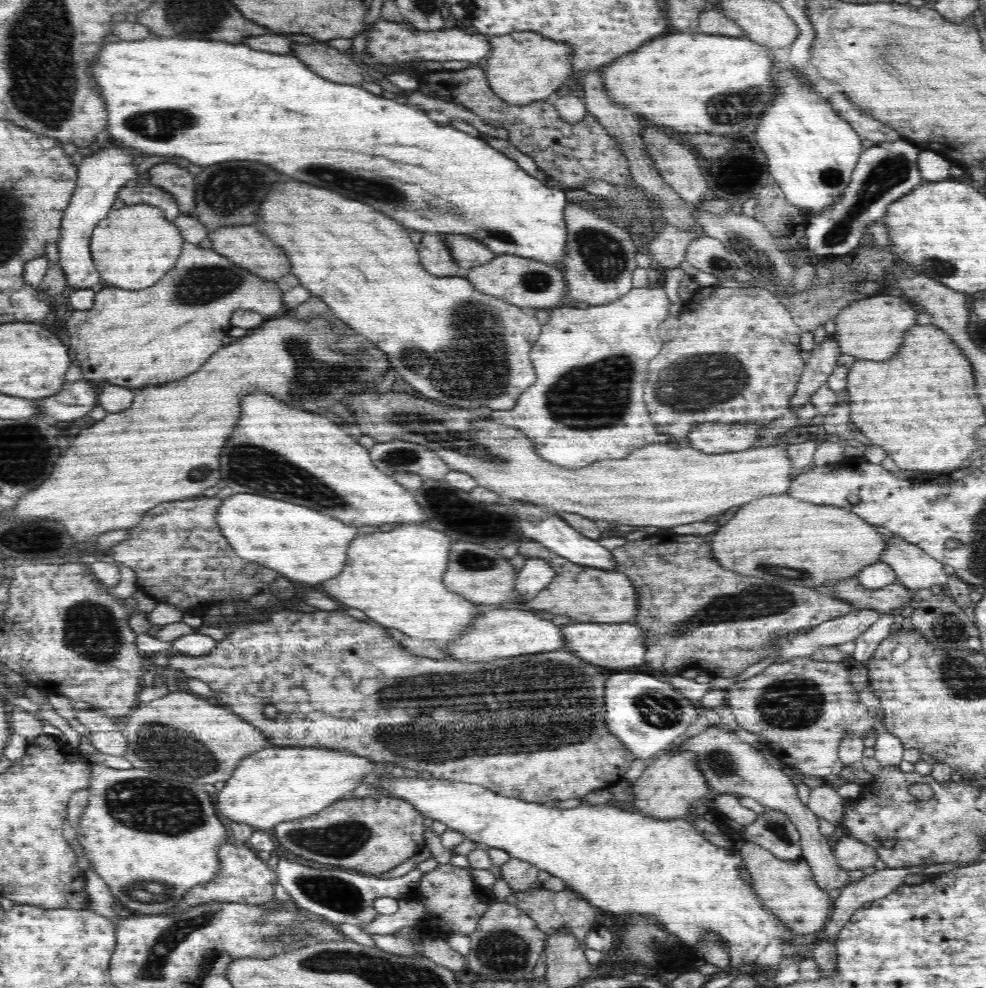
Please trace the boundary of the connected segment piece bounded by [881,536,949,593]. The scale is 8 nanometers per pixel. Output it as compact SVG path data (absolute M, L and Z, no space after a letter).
M901 536L886 537L881 561L889 564L902 584L914 593L924 588L939 589L948 582L941 562Z

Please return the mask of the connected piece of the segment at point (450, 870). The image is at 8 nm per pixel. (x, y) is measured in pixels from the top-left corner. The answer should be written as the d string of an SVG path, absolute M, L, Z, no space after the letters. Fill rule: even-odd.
M451 863L439 864L436 870L423 874L418 886L412 889L411 895L406 895L412 896L413 900L421 900L421 904L425 906L425 916L421 921L424 938L447 939L454 934L470 937L476 931L490 901L484 901L482 888L474 881L472 870L471 867L458 868Z

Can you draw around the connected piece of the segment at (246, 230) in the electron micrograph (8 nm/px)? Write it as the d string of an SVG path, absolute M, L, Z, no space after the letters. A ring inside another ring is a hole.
M230 226L230 228L220 228L209 232L208 238L214 246L212 249L218 254L232 260L238 265L254 275L270 281L278 281L282 276L290 274L290 260L284 254L282 248L278 248L266 234L262 234L254 226Z

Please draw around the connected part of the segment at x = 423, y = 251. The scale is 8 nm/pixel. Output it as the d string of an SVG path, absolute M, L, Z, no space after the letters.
M426 234L422 242L418 244L420 252L420 262L422 266L434 274L434 276L456 276L458 266L452 260L452 255L448 252L442 236L438 234Z

